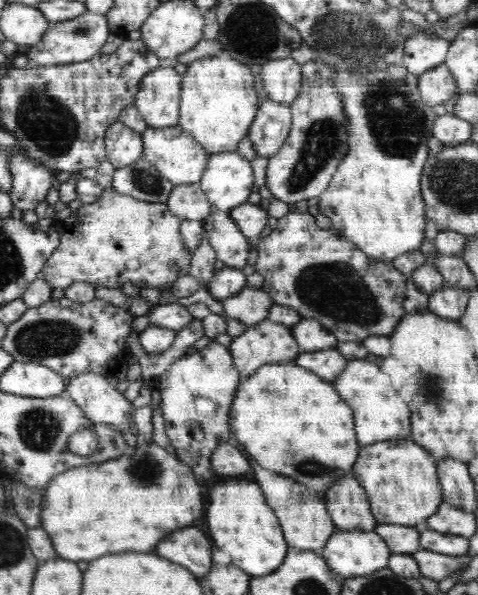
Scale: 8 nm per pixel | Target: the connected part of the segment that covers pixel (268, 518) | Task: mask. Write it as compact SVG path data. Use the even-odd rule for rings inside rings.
M231 478L217 484L209 492L209 506L205 522L211 526L212 542L233 558L232 564L251 578L265 577L275 572L290 549L274 510L265 504L261 485L257 482L231 482Z

